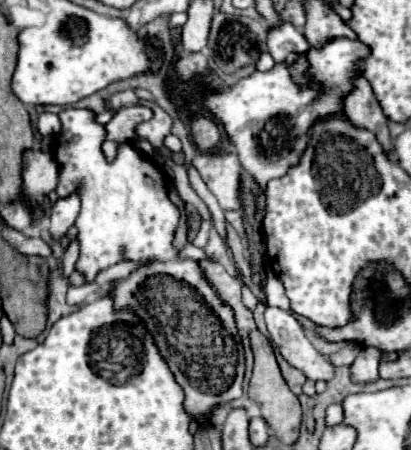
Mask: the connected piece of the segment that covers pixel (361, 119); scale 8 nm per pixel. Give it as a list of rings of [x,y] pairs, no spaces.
[[[358,73],[354,77],[354,87],[350,91],[350,95],[346,95],[344,99],[344,111],[348,115],[348,119],[364,129],[370,129],[376,133],[378,141],[382,143],[382,147],[390,153],[392,145],[390,145],[390,135],[388,135],[388,127],[386,127],[386,115],[382,113],[370,83],[364,79],[362,73]]]

